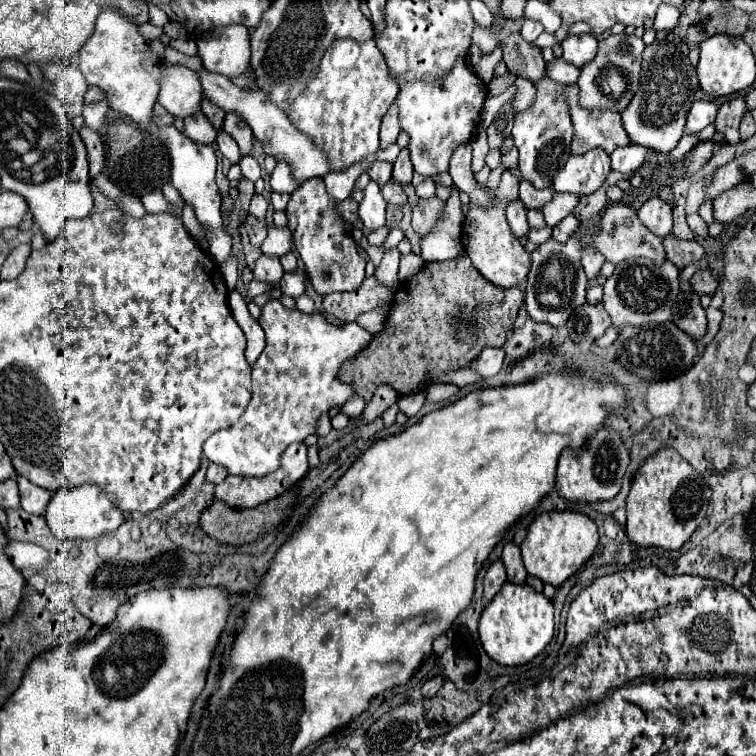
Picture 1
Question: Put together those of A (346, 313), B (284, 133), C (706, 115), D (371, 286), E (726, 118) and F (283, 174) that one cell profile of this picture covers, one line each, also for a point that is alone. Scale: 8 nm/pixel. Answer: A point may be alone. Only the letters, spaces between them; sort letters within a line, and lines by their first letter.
A D
B
C
E
F

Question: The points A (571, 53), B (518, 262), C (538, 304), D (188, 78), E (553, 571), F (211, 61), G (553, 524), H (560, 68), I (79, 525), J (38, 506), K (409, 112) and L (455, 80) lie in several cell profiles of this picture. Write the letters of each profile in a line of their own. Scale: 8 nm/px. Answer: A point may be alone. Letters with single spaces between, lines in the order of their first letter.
A
B
C
D
E G
F
H
I
J
K L

